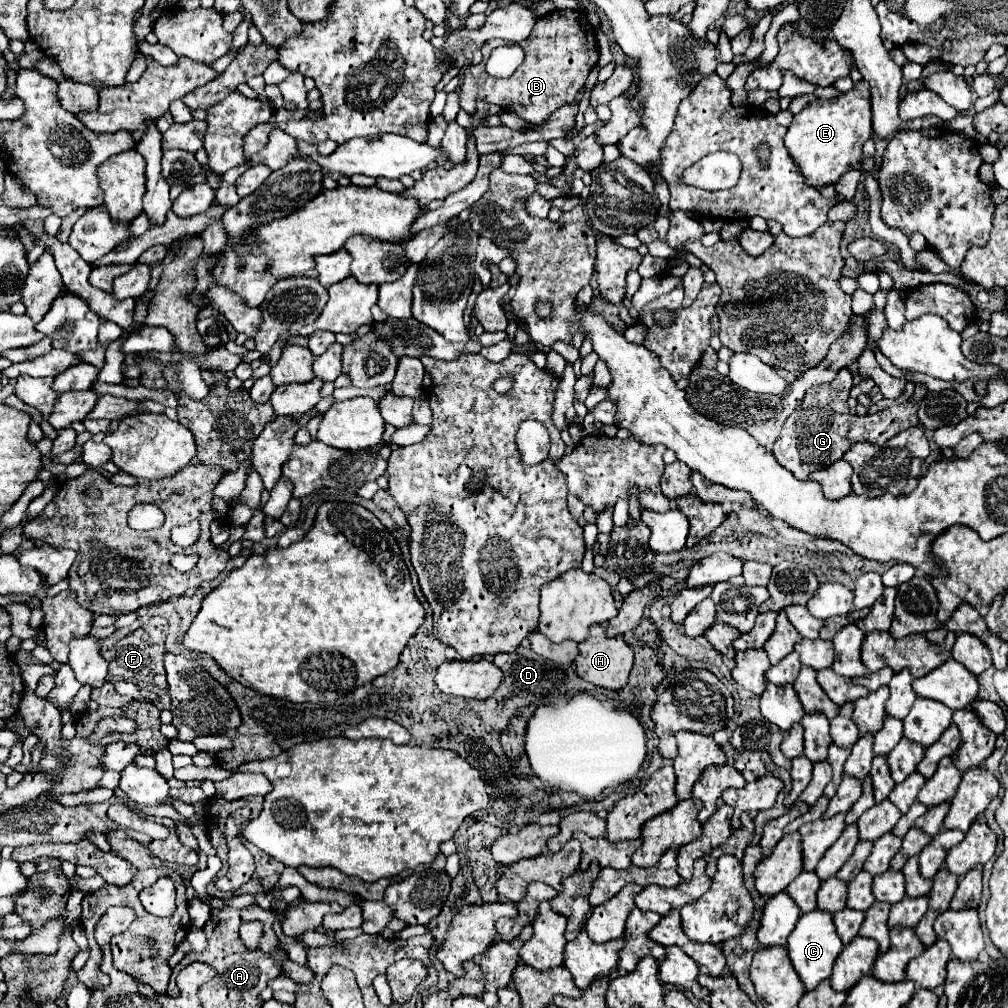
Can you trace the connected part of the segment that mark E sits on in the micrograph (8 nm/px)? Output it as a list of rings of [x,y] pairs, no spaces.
[[[863,80],[855,84],[851,92],[845,92],[839,98],[811,102],[793,118],[785,136],[785,146],[807,184],[811,184],[817,190],[829,184],[835,186],[843,174],[853,170],[853,164],[861,162],[861,148],[865,140],[873,134],[869,98],[869,84]]]

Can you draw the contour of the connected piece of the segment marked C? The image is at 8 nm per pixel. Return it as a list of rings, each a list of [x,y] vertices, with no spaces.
[[[819,908],[811,910],[807,914],[801,914],[799,922],[795,924],[795,928],[787,940],[787,948],[789,948],[791,962],[805,984],[805,990],[813,990],[821,980],[831,976],[833,962],[839,956],[839,952],[843,950],[843,942],[839,940],[837,932],[835,932],[833,914],[831,912],[819,912]]]

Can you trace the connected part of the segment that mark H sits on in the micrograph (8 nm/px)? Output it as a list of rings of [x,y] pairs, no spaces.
[[[591,626],[589,638],[579,644],[579,656],[575,658],[575,668],[583,680],[595,686],[609,688],[609,690],[621,690],[627,684],[629,672],[633,668],[633,650],[627,646],[623,636],[607,638],[603,626]]]

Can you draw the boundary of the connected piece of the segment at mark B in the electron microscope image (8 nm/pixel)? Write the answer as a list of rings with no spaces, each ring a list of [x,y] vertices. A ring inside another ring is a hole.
[[[555,10],[551,14],[541,16],[535,22],[531,36],[523,40],[523,44],[519,44],[525,52],[525,60],[509,78],[493,78],[485,72],[485,62],[497,46],[505,44],[497,42],[483,44],[481,48],[483,60],[477,66],[463,68],[461,108],[469,114],[475,112],[475,102],[477,98],[481,98],[485,102],[499,104],[501,108],[515,110],[515,114],[529,124],[541,124],[555,108],[575,98],[579,88],[585,84],[591,68],[599,60],[595,28],[589,24],[587,14],[579,10]]]

